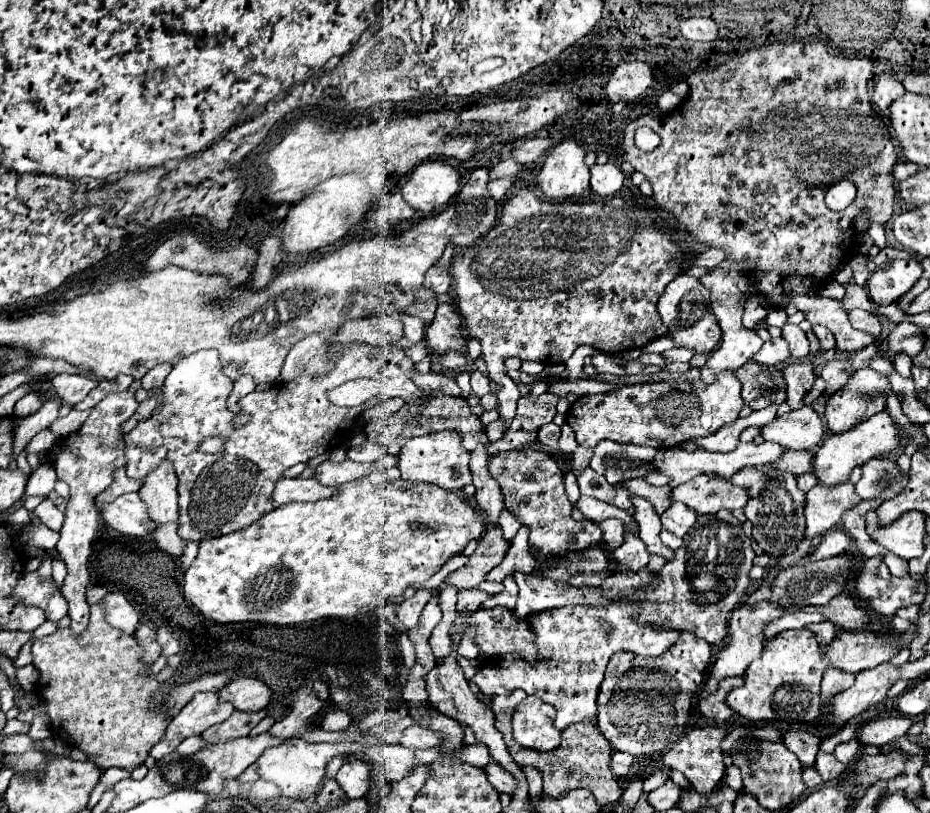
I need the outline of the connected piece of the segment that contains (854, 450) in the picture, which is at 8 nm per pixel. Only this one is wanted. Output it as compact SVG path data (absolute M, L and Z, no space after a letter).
M879 412L849 432L831 434L829 438L825 438L815 454L815 476L823 486L835 486L839 482L845 482L855 466L861 466L871 458L885 458L891 450L899 446L899 442L901 442L899 426L889 416L889 412Z

